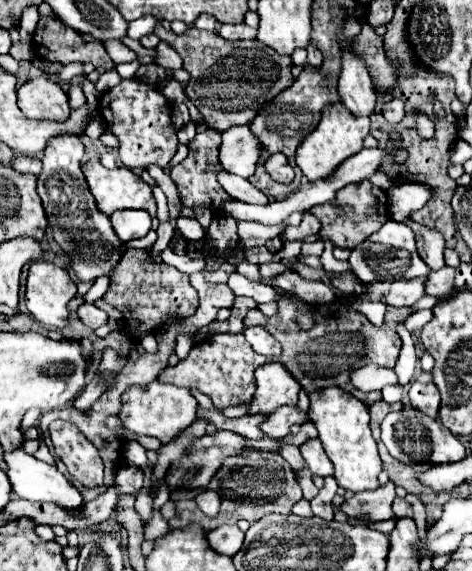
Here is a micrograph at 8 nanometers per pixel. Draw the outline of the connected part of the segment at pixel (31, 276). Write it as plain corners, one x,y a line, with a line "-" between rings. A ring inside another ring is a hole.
44,260
30,264
26,280
26,308
38,322
64,328
68,324
66,306
74,296
76,284
64,268

